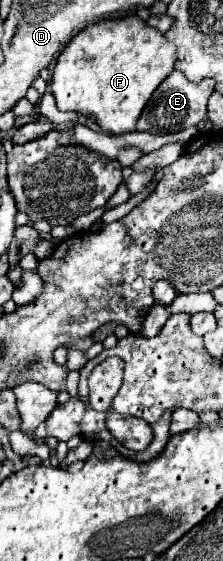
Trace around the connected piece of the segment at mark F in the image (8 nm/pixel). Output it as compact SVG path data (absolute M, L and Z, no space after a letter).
M138 16L104 20L90 24L70 40L56 60L50 90L60 110L92 118L96 126L112 134L132 132L152 92L174 70L174 62L172 42Z

